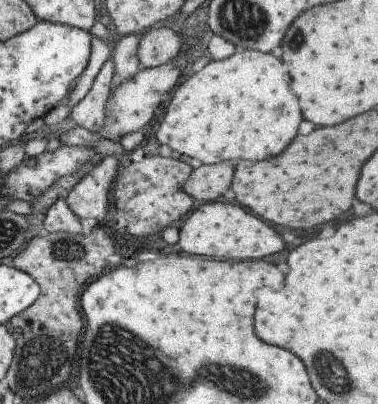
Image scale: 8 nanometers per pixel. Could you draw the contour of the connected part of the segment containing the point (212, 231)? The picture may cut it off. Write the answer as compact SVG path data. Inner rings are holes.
M221 201L205 202L195 211L192 209L179 229L177 243L189 255L217 257L229 261L261 259L283 249L283 239L273 227L247 213L242 206Z

